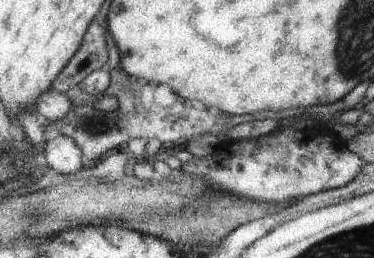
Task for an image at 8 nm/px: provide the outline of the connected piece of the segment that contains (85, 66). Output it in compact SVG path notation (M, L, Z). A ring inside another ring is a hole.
M95 18L92 26L89 26L80 50L68 66L65 66L52 88L65 94L73 86L79 86L89 74L96 72L97 68L105 67L107 60L113 60L113 50L113 45L107 46L107 22Z

